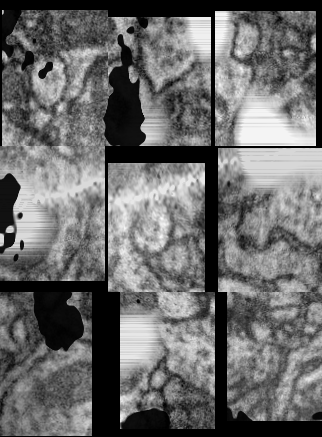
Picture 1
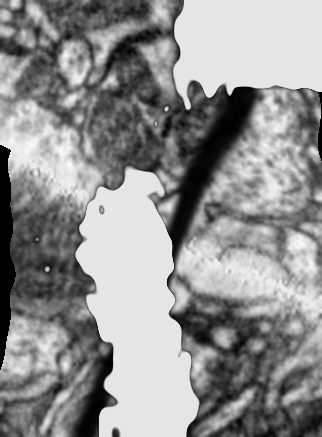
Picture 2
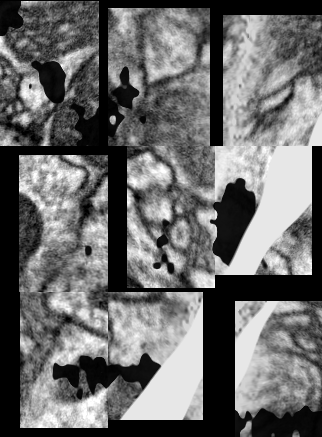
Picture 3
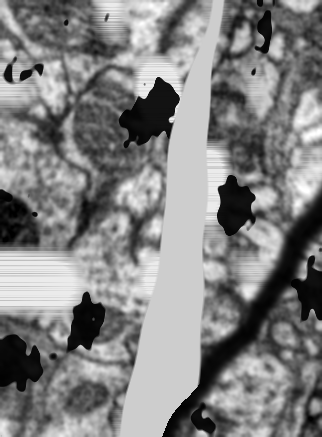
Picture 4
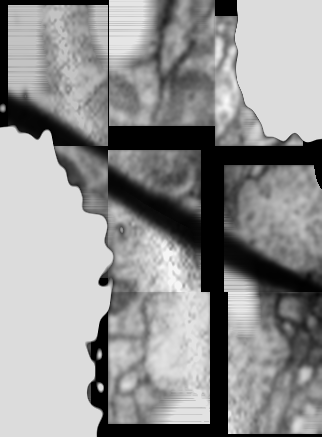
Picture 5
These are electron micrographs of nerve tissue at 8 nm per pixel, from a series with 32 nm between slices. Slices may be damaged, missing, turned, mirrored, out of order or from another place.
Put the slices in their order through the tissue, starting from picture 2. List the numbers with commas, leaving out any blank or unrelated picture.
2, 1, 3, 4, 5

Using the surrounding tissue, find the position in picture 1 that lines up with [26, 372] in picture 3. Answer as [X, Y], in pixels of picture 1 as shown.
[14, 373]

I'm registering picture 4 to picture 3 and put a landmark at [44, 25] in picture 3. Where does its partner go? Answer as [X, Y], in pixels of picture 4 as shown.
[54, 8]

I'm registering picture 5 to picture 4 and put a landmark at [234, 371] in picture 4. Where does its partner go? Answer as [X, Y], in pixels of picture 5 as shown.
[244, 343]

